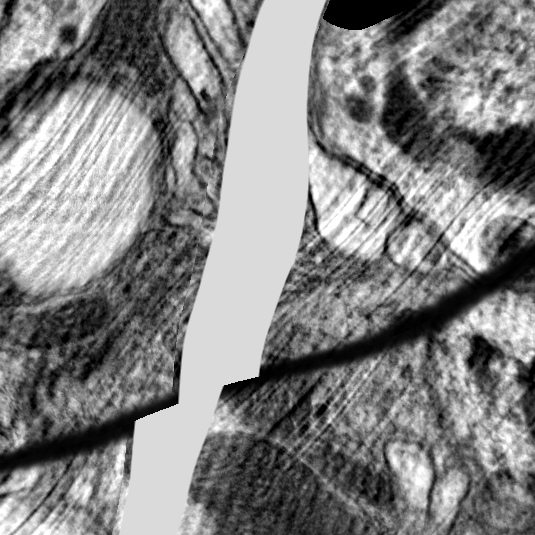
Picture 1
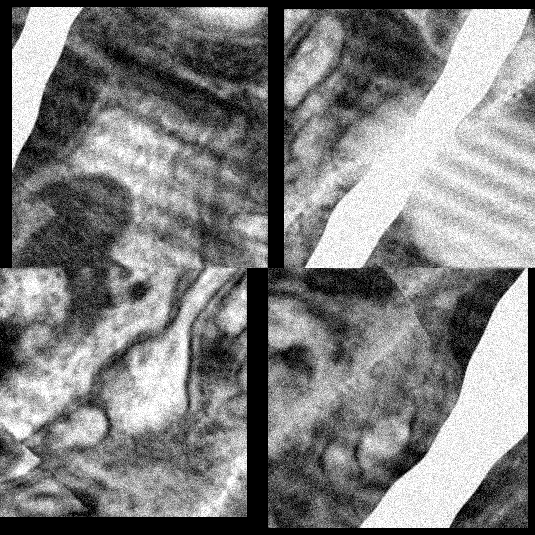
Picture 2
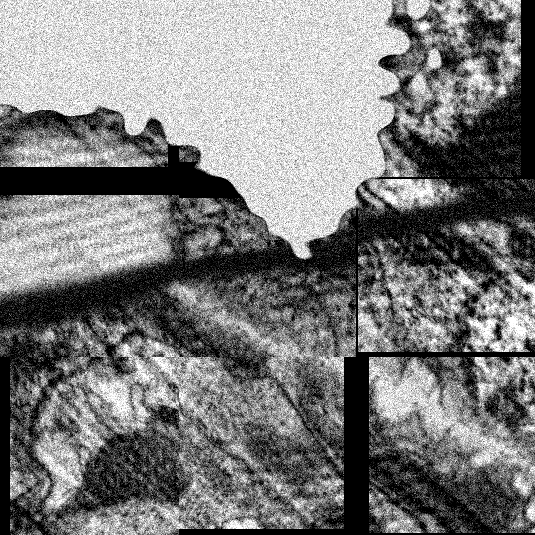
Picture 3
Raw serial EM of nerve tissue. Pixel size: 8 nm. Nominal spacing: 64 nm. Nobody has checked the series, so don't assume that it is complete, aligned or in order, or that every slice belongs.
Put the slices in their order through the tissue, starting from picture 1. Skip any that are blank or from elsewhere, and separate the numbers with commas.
1, 2, 3

